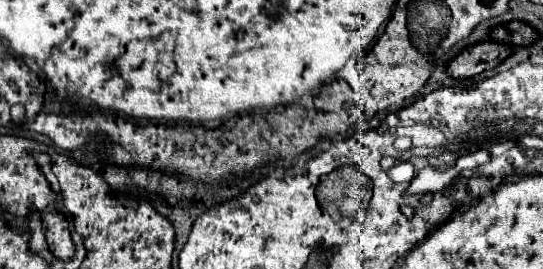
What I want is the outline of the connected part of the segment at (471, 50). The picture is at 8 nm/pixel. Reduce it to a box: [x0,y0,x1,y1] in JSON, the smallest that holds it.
[447,41,511,79]

